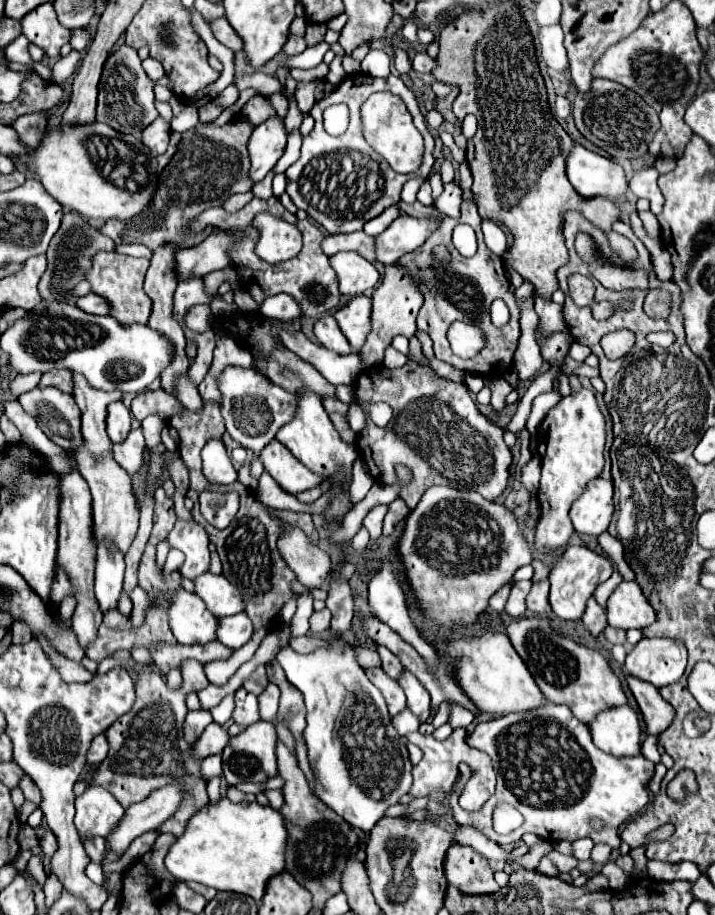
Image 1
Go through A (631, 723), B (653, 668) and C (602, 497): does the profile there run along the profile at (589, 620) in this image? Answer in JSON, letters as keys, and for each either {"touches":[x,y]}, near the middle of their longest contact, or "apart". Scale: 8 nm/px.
{"A":"apart","B":"apart","C":"apart"}

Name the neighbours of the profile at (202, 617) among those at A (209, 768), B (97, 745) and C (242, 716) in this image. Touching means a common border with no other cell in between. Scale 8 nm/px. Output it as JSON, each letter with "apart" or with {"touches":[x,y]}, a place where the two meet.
{"A":"apart","B":"apart","C":"apart"}

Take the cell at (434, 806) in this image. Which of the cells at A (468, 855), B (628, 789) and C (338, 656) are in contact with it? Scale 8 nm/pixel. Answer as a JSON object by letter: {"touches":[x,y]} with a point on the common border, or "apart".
{"A":"apart","B":{"touches":[445,802]},"C":{"touches":[412,779]}}

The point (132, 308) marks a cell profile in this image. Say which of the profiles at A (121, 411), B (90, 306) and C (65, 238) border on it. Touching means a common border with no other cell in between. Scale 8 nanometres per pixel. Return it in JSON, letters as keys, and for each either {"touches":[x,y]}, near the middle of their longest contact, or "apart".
{"A":"apart","B":{"touches":[104,298]},"C":{"touches":[93,258]}}

